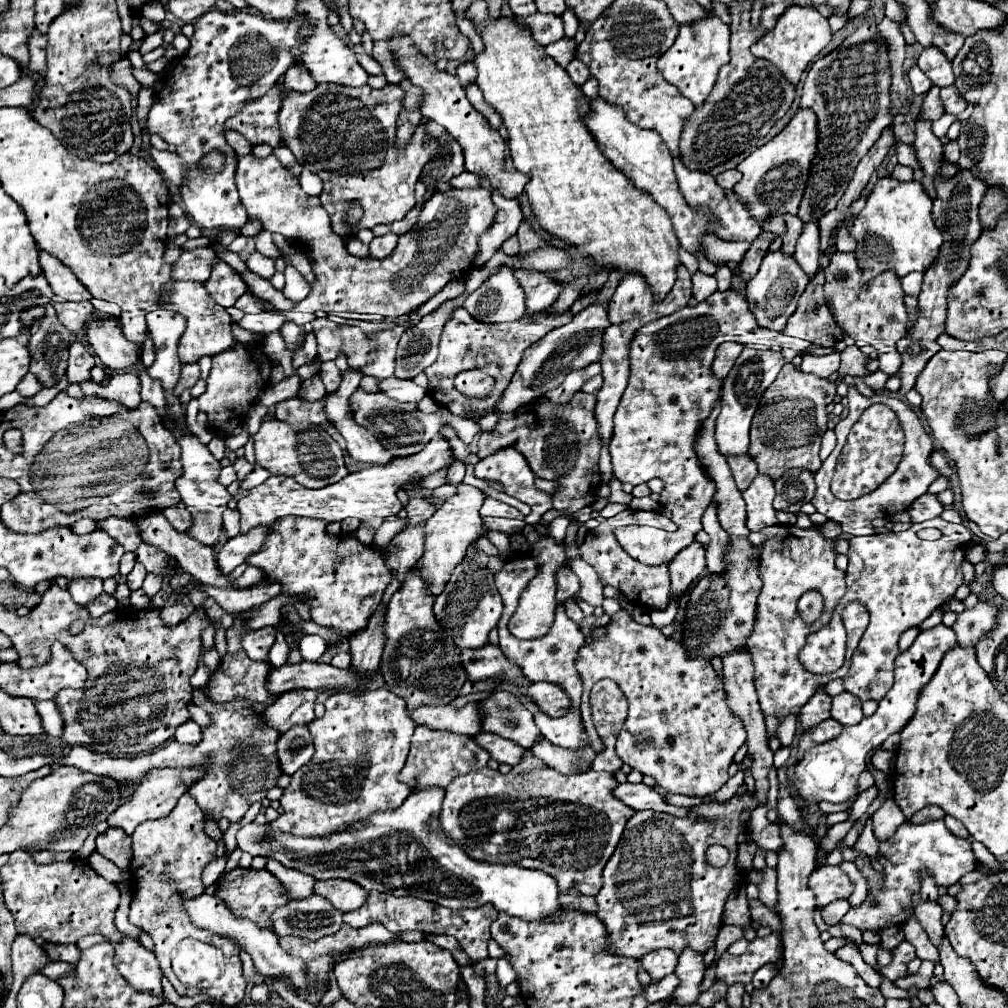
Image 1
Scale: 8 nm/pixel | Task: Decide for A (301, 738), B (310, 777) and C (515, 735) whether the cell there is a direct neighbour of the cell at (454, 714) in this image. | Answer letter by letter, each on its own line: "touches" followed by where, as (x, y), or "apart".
A: apart
B: touches (412, 719)
C: touches (479, 717)

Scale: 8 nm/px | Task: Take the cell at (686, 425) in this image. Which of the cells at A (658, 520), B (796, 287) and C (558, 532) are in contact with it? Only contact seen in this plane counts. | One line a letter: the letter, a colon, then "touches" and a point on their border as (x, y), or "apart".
A: touches (673, 521)
B: touches (756, 319)
C: apart

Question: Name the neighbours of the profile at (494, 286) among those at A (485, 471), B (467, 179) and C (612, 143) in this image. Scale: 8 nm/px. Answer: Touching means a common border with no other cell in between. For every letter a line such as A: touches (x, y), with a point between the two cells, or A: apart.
A: apart
B: apart
C: apart

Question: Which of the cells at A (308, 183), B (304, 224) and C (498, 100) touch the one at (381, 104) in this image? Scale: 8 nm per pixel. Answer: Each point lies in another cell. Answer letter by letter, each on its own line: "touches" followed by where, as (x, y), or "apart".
A: touches (317, 177)
B: touches (330, 220)
C: apart

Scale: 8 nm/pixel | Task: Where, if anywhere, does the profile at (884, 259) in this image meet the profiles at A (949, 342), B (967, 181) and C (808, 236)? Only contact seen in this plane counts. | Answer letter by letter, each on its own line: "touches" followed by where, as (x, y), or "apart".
A: apart
B: touches (941, 233)
C: apart

